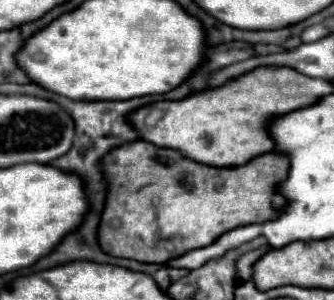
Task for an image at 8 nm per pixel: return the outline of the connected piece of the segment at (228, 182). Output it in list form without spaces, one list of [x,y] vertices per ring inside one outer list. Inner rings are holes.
[[[145,140],[123,144],[111,150],[103,162],[103,174],[109,182],[109,194],[101,216],[99,244],[111,256],[133,258],[139,262],[167,264],[169,260],[183,256],[189,250],[213,244],[221,234],[229,230],[247,224],[263,224],[267,220],[275,220],[279,216],[279,208],[285,204],[285,198],[277,194],[277,186],[287,178],[287,172],[289,172],[289,156],[279,152],[263,154],[263,158],[253,158],[251,162],[247,162],[247,166],[215,168],[215,166],[199,164],[183,156],[179,150],[159,148]],[[111,218],[119,218],[121,226],[119,228],[109,226]],[[157,234],[161,234],[163,238],[175,244],[175,254],[169,254],[161,244],[157,244]]]

